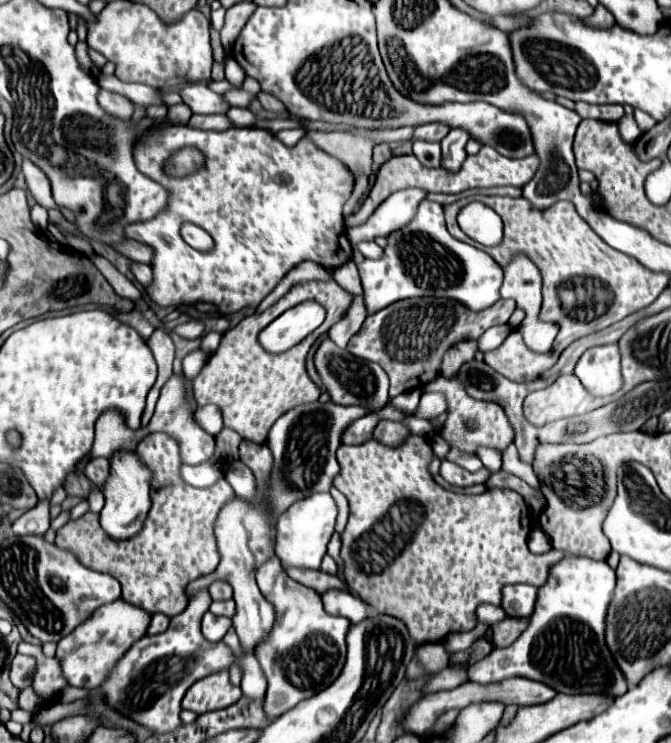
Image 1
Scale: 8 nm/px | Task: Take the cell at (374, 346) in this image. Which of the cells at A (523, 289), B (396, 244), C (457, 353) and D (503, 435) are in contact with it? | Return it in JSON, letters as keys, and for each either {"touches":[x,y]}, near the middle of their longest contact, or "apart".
{"A":{"touches":[512,299]},"B":{"touches":[436,297]},"C":{"touches":[449,348]},"D":{"touches":[431,380]}}

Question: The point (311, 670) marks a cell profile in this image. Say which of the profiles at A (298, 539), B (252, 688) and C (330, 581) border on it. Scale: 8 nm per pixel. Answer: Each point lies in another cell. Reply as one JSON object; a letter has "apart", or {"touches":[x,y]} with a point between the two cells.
{"A":{"touches":[279,559]},"B":{"touches":[263,674]},"C":{"touches":[303,583]}}

